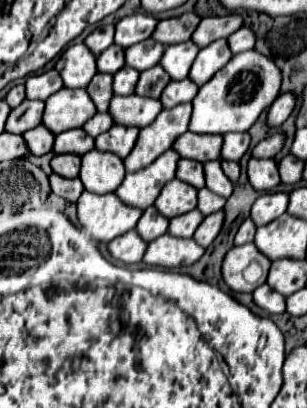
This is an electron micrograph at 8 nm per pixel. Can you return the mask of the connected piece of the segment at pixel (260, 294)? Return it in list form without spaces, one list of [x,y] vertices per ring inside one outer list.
[[[267,283],[265,285],[259,285],[253,291],[253,299],[267,313],[285,313],[285,297],[281,293],[273,291]]]

